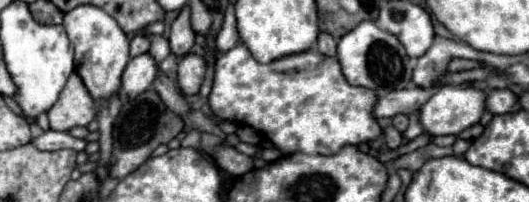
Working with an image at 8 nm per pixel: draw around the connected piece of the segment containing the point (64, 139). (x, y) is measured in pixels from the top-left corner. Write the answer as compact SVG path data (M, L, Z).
M48 130L44 132L42 136L38 136L36 140L32 140L40 150L62 150L62 148L72 148L76 152L84 150L86 148L86 140L82 138L74 138L72 134L68 132L54 132L54 130Z

